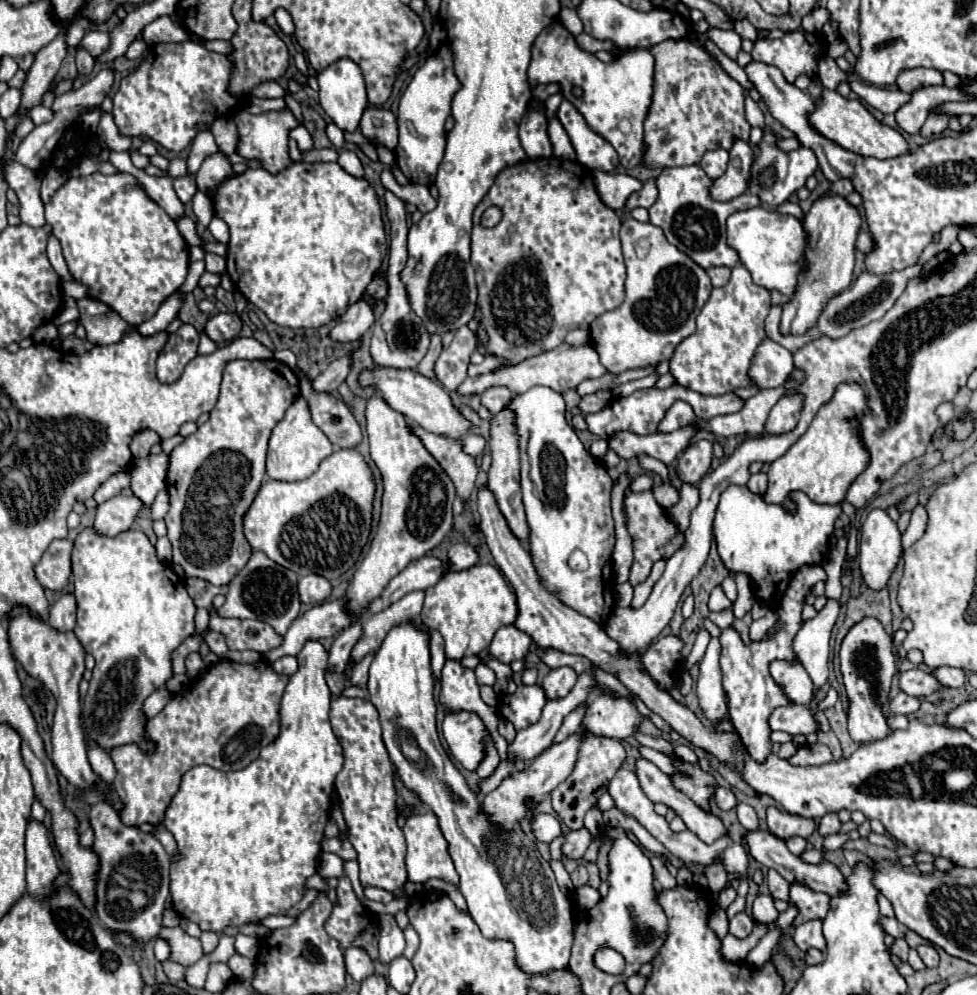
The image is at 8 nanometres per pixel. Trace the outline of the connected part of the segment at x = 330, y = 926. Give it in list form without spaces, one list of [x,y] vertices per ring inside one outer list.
[[[347,875],[339,877],[337,897],[339,903],[333,907],[333,913],[325,923],[327,933],[339,941],[341,949],[359,945],[369,953],[369,957],[377,957],[377,921],[355,897]]]

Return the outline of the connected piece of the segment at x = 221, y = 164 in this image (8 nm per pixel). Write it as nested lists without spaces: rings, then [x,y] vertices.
[[[213,153],[205,157],[201,169],[197,171],[197,189],[211,195],[217,189],[217,183],[225,181],[229,175],[233,175],[233,171],[227,157],[223,153]]]

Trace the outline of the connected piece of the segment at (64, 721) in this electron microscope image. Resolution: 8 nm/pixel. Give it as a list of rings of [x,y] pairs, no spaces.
[[[15,609],[7,617],[7,633],[9,643],[15,651],[15,659],[23,665],[23,669],[39,679],[57,701],[55,709],[55,721],[53,721],[53,765],[67,777],[67,781],[73,787],[85,789],[91,783],[97,781],[93,775],[87,751],[85,751],[85,733],[81,729],[81,701],[79,701],[79,683],[85,673],[85,649],[81,647],[81,641],[73,635],[73,631],[59,633],[53,631],[47,623],[33,617],[27,609]]]

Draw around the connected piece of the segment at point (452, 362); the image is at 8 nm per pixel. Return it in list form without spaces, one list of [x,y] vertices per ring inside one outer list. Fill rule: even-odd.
[[[467,327],[457,329],[455,339],[447,349],[443,349],[435,363],[435,377],[447,391],[457,389],[457,385],[463,383],[463,379],[467,377],[469,357],[475,349],[477,349],[475,335]]]

